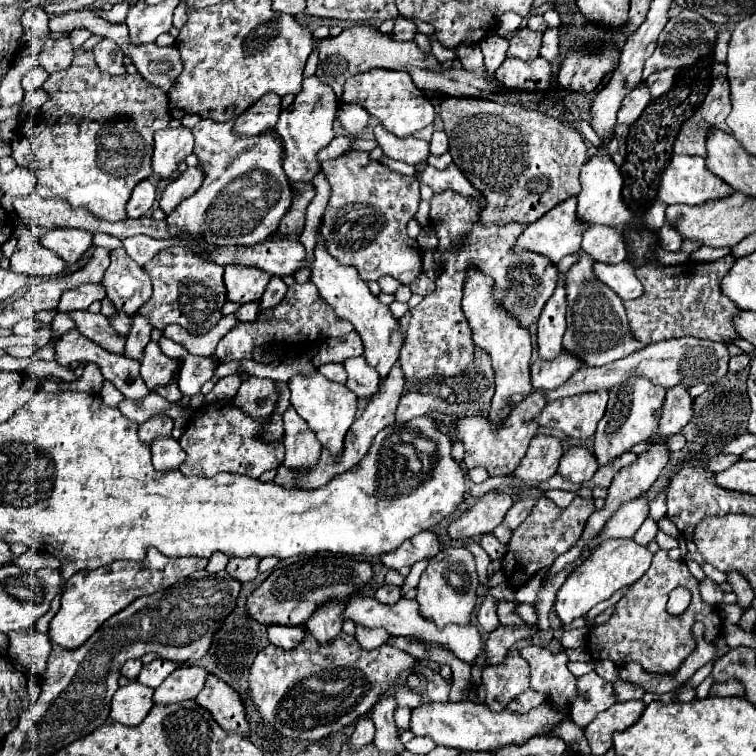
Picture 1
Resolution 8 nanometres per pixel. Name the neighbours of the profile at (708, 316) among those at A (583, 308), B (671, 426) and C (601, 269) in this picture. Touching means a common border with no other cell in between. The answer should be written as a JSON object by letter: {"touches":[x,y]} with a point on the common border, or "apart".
{"A":{"touches":[628,325]},"B":"apart","C":{"touches":[641,285]}}

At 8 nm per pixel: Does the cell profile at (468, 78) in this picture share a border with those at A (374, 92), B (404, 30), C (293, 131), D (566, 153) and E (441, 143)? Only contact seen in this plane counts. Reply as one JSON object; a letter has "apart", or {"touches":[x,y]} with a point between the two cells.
{"A":{"touches":[384,68]},"B":{"touches":[400,39]},"C":{"touches":[329,87]},"D":{"touches":[473,96]},"E":"apart"}

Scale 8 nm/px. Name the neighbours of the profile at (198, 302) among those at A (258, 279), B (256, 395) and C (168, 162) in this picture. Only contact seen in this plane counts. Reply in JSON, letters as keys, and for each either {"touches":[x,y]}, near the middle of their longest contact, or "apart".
{"A":{"touches":[224,283]},"B":"apart","C":"apart"}

